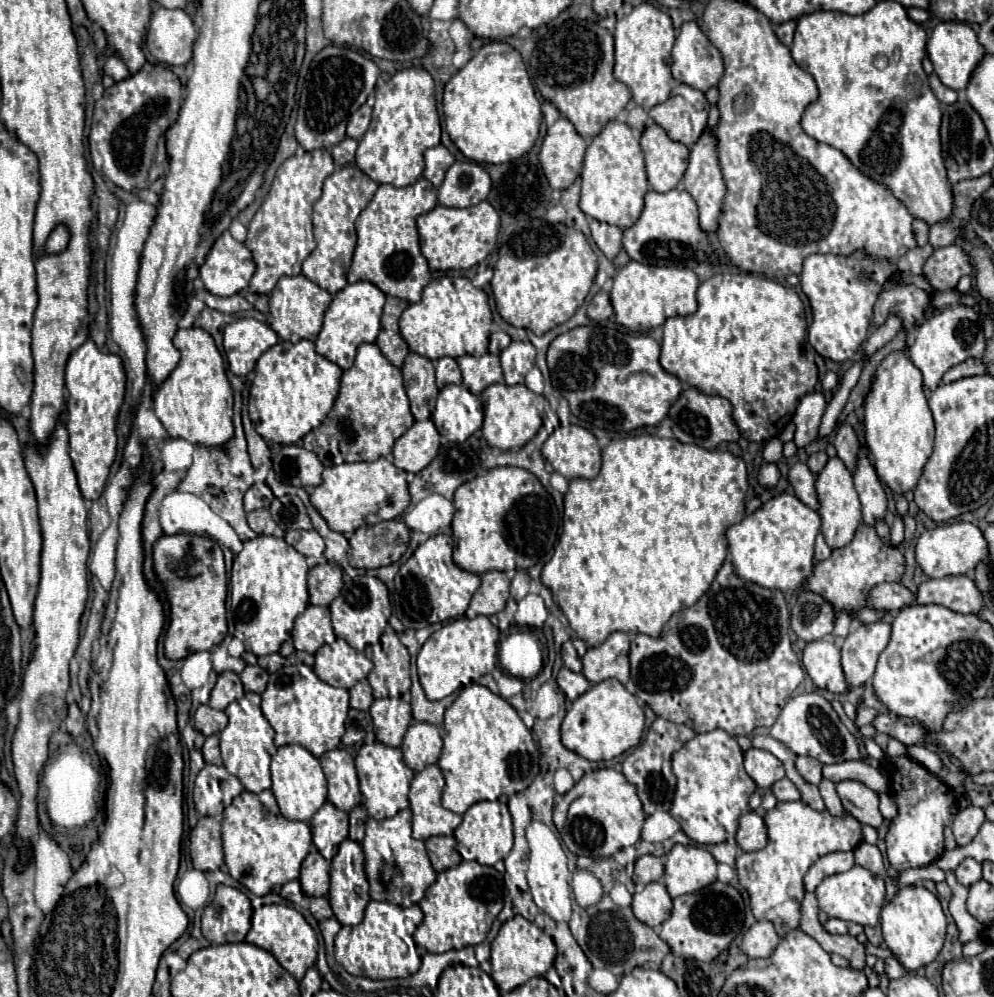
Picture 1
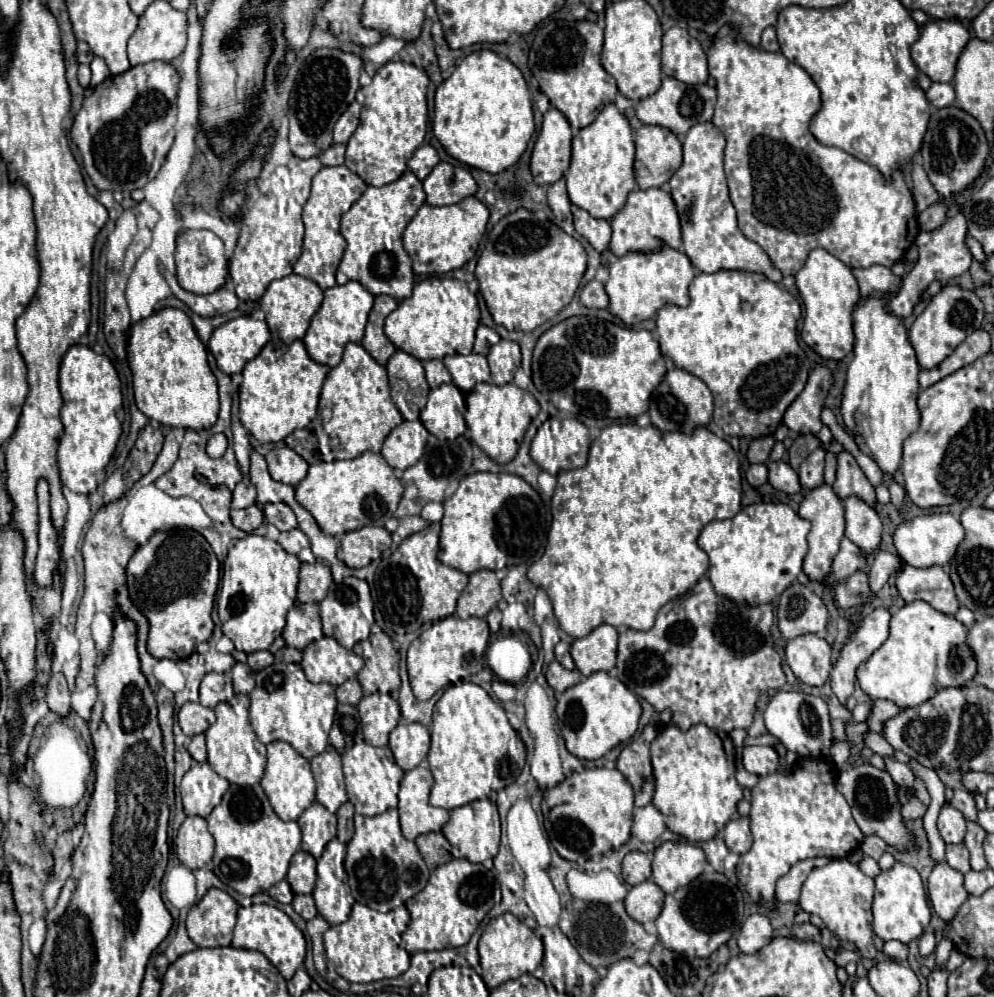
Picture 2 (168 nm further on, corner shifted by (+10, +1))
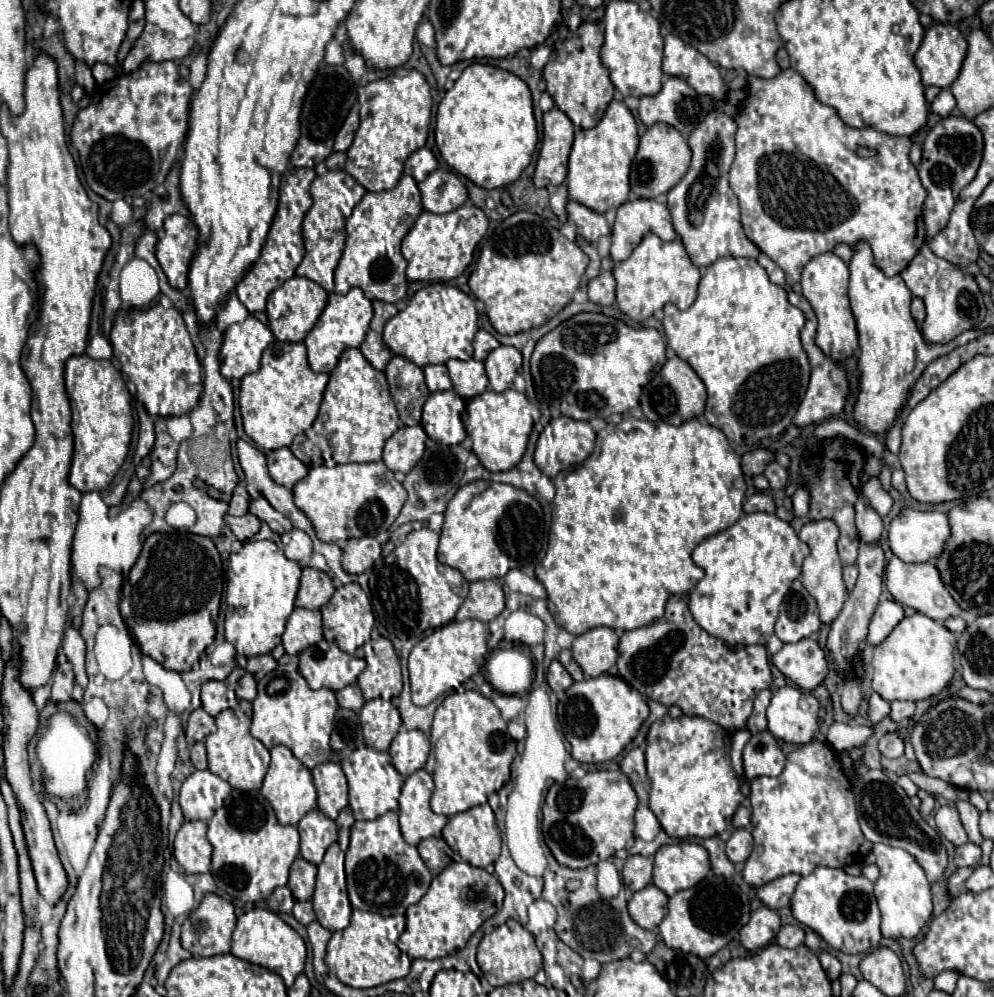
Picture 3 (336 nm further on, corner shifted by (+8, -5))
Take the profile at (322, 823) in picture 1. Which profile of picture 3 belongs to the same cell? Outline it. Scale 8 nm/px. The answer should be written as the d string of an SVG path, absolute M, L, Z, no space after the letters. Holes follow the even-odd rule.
M311 810L301 818L297 828L301 836L301 856L311 864L319 864L325 850L337 840L335 822L323 812Z

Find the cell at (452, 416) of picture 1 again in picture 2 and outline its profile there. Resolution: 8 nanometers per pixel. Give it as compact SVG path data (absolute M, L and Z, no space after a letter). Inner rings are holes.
M443 384L429 392L421 422L439 440L453 441L467 430L465 396L455 384Z

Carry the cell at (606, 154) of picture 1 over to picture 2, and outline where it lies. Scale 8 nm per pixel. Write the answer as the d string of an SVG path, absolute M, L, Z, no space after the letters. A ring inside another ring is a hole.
M615 104L605 106L593 124L581 128L573 136L573 156L569 172L565 172L569 200L587 210L593 218L611 220L627 202L627 194L635 190L633 176L635 142L627 118L617 112Z

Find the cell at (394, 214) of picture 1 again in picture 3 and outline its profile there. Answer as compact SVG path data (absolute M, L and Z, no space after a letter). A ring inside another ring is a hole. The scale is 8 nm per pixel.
M403 174L397 186L391 190L367 192L361 202L353 208L353 214L347 218L345 250L335 268L334 292L344 295L353 286L357 286L365 292L369 300L403 300L407 294L407 262L401 254L401 240L413 228L421 212L423 206L417 182L407 174Z

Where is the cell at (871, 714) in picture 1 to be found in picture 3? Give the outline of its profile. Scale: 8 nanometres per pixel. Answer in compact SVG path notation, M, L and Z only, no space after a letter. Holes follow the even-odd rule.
M893 700L891 702L891 718L897 722L901 718L913 718L915 714L915 702L911 700Z

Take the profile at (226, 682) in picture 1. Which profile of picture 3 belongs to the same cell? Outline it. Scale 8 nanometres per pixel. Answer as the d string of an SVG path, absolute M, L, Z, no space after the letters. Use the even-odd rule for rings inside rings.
M210 680L202 685L201 706L211 716L217 716L219 712L229 708L234 709L238 703L235 691L230 689L226 682Z

